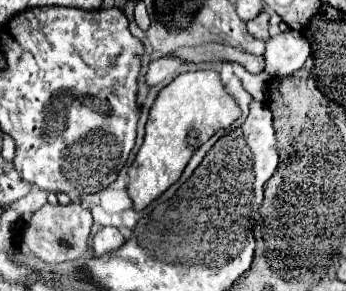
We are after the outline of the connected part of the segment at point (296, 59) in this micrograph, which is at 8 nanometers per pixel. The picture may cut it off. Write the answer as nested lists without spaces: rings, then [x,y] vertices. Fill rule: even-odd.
[[[286,30],[278,32],[266,42],[266,74],[271,78],[288,76],[298,72],[304,62],[310,56],[308,40],[302,36],[302,32]]]

